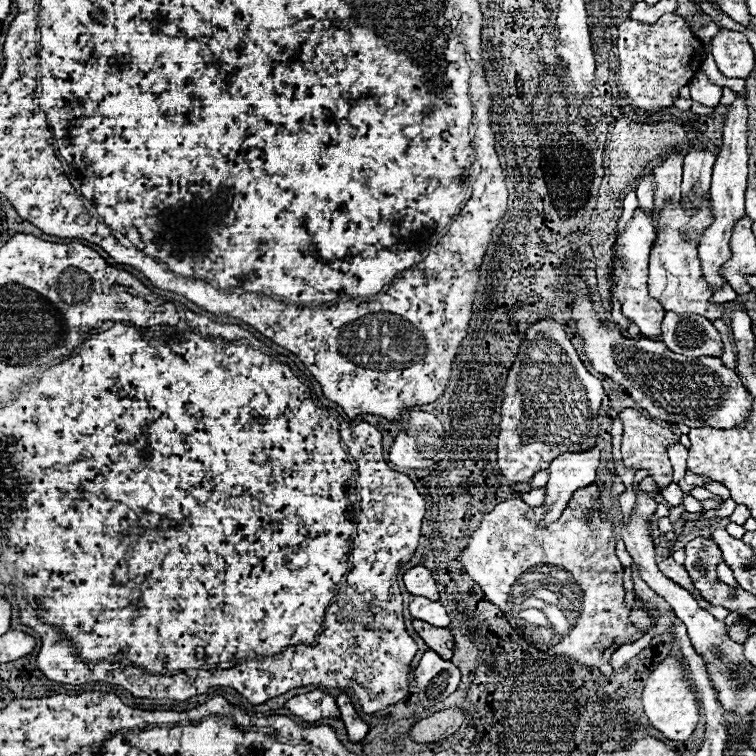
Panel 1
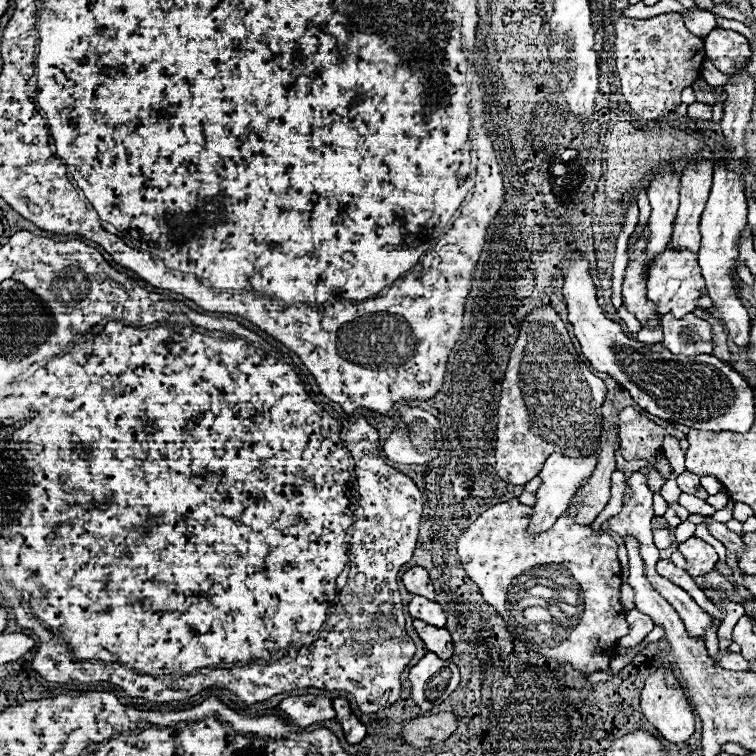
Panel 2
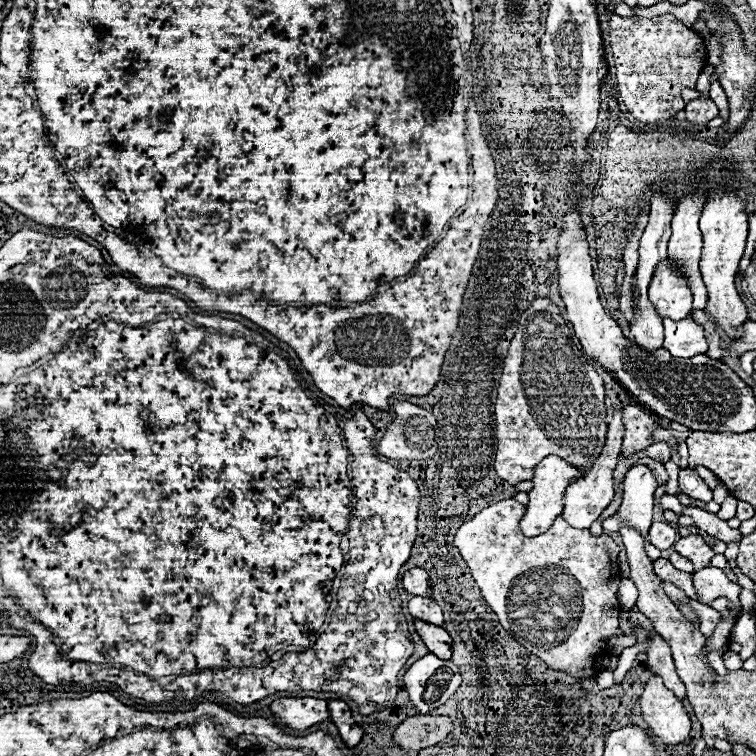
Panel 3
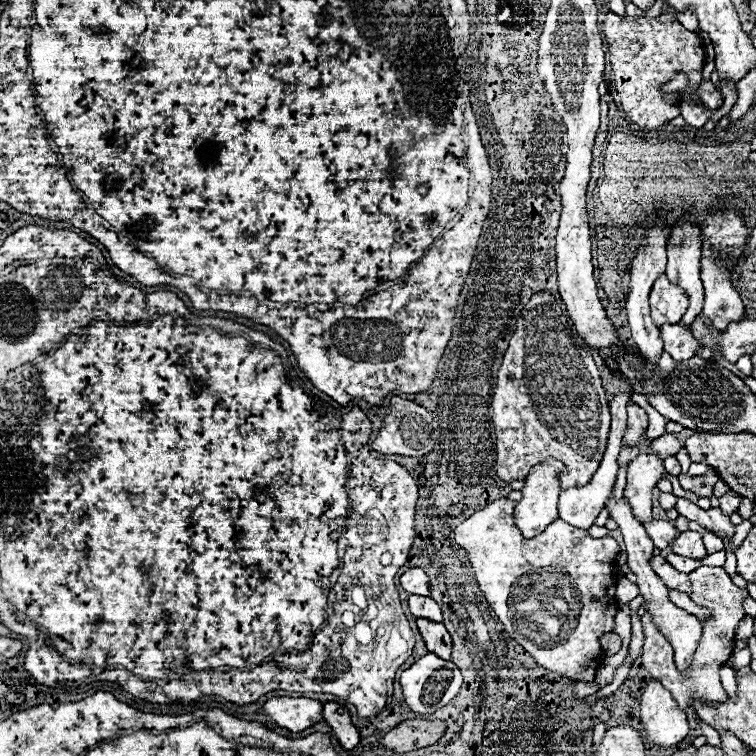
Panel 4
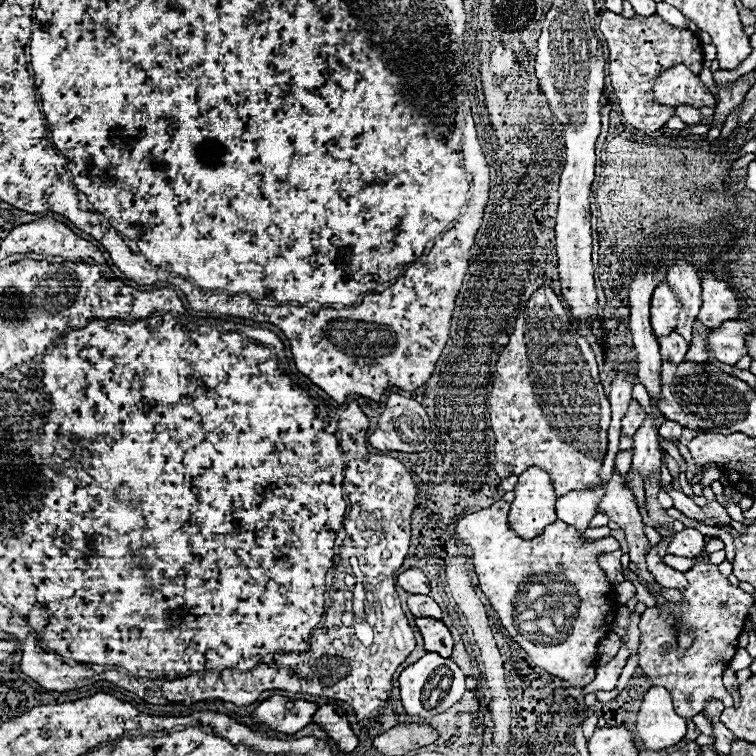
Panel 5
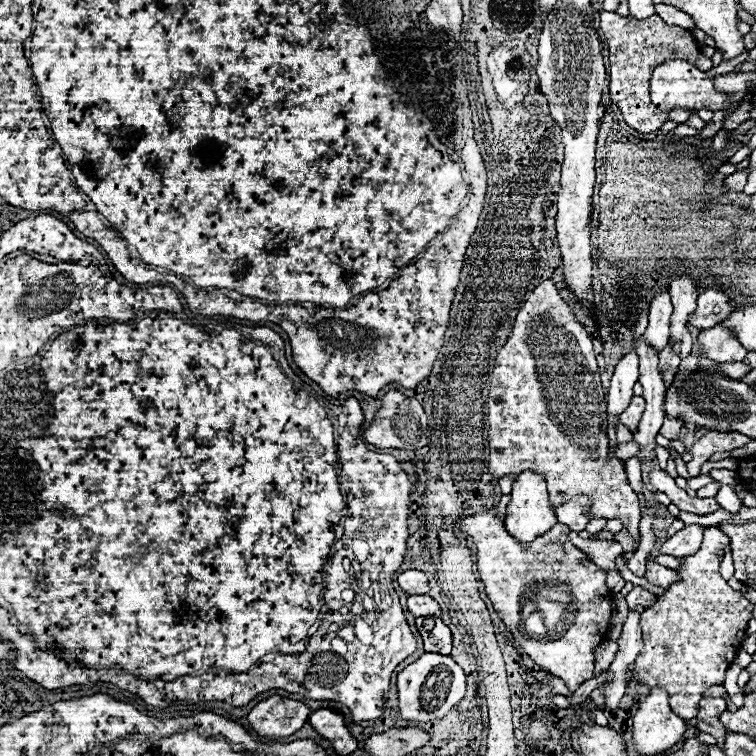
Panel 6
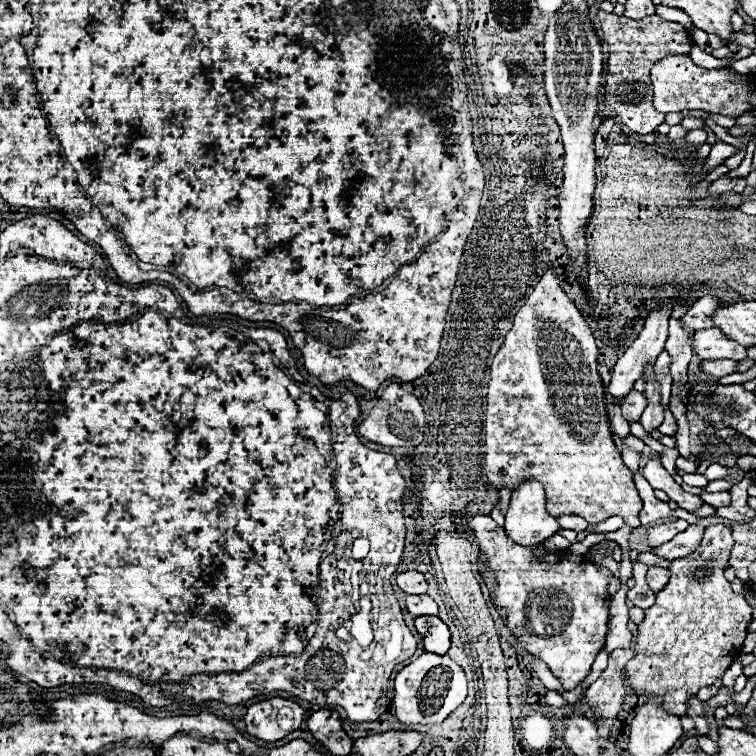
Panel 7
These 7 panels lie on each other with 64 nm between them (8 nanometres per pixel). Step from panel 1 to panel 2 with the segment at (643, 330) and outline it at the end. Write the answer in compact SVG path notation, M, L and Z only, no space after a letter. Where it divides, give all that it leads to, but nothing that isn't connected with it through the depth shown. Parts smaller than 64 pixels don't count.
M644 226L638 240L632 244L632 256L622 280L622 302L644 328L656 328L660 324L660 312L656 310L656 304L646 296L646 240L648 228Z

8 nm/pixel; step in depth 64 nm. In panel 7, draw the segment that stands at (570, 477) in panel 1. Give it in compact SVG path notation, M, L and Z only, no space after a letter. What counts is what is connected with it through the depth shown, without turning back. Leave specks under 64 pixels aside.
M524 480L512 492L504 528L516 544L524 546L538 544L557 533L560 526L546 512L546 496L538 480Z

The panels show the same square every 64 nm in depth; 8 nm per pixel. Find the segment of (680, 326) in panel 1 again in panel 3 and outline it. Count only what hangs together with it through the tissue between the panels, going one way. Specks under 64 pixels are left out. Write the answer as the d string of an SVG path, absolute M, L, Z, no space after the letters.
M664 318L664 348L670 350L672 356L678 358L694 358L696 354L708 352L708 342L702 324L698 324L694 318L684 320L670 320Z

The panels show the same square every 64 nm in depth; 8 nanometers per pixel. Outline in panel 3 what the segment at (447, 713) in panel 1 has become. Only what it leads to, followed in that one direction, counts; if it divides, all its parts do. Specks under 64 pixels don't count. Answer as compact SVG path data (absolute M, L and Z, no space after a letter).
M418 714L406 718L394 732L394 740L408 750L422 750L442 742L452 732L452 720L448 716Z

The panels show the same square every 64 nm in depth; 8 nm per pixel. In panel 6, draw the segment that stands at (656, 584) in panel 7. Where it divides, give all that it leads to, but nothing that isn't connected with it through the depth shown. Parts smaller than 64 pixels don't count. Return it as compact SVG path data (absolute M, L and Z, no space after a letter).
M654 554L648 556L648 564L646 564L646 578L650 584L660 586L660 588L668 588L672 586L676 580L680 580L676 570L670 570L666 566L660 566L658 562L654 562Z

